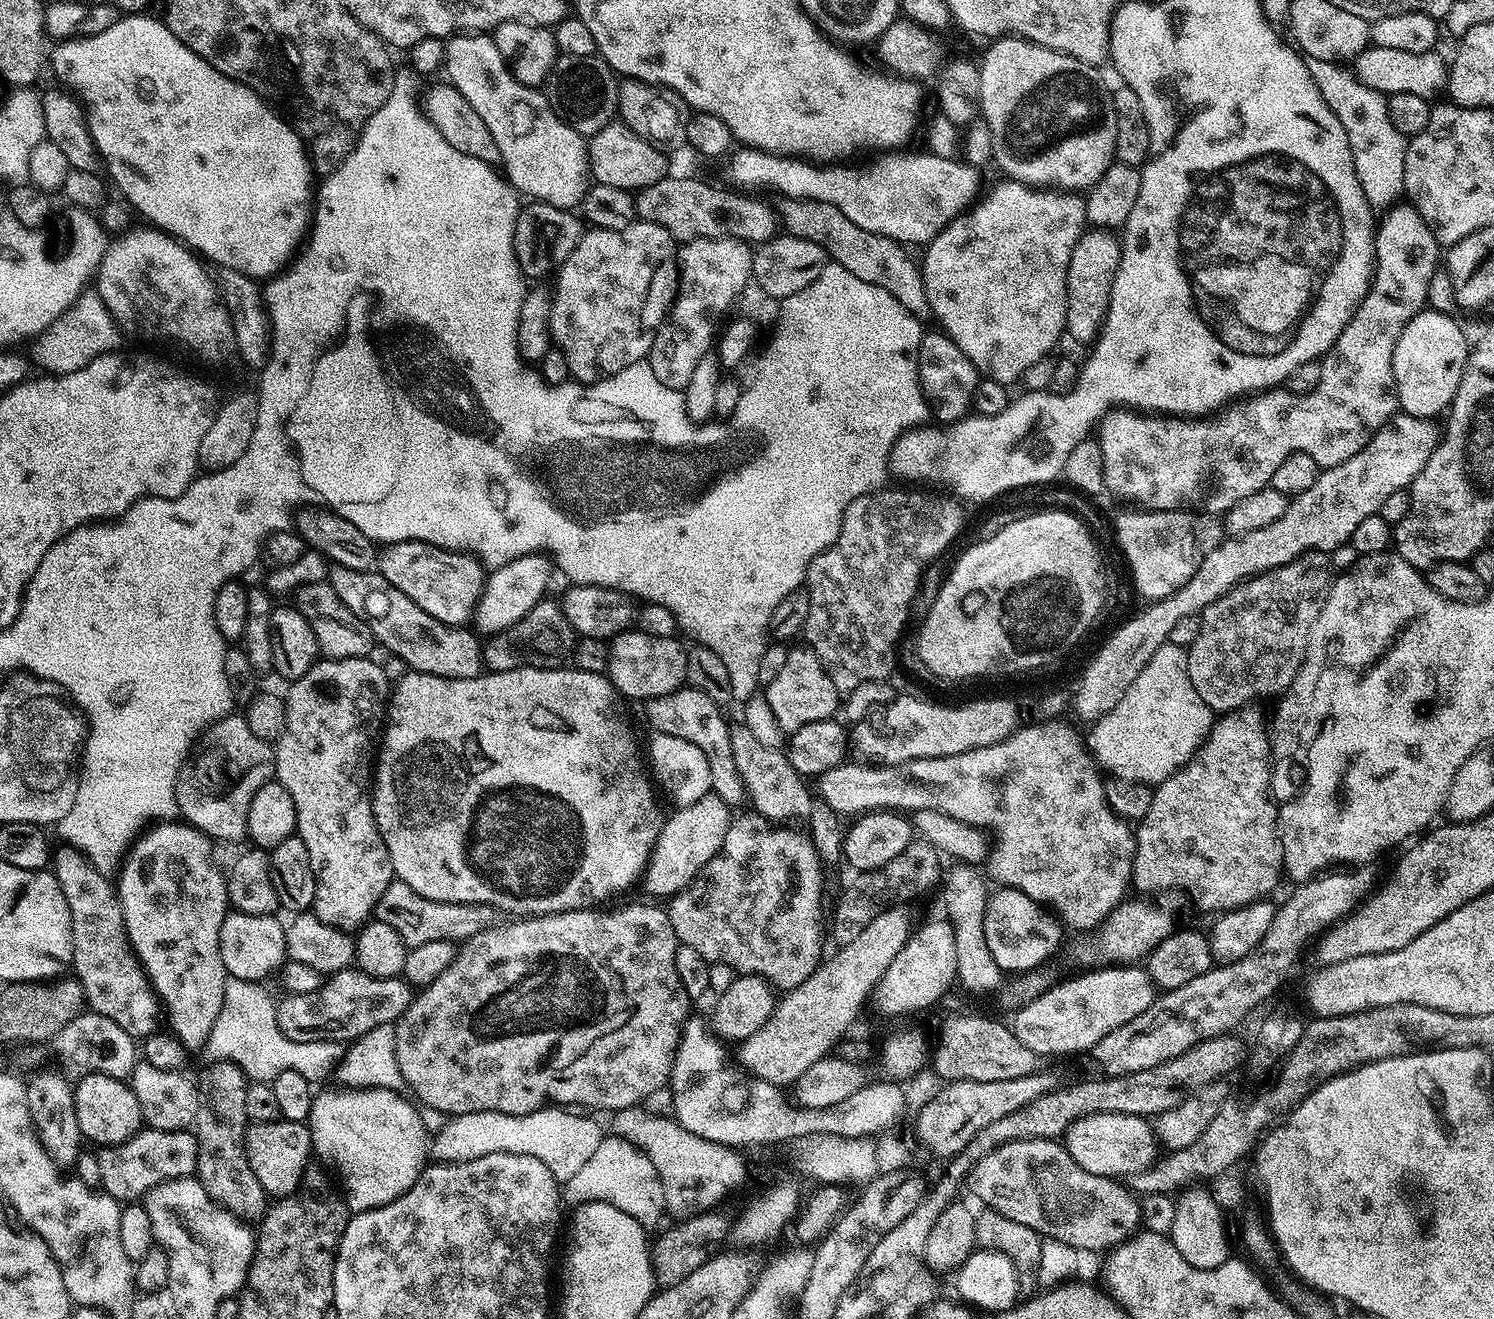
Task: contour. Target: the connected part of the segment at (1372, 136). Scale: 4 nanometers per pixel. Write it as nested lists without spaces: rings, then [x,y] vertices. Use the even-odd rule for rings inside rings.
[[[1309,59],[1307,65],[1310,78],[1314,78],[1326,106],[1334,110],[1338,122],[1342,122],[1342,130],[1348,132],[1354,170],[1362,186],[1362,194],[1366,194],[1373,209],[1391,209],[1404,196],[1404,163],[1408,140],[1401,132],[1394,130],[1394,122],[1390,122],[1388,97],[1366,86],[1355,71],[1343,63]]]

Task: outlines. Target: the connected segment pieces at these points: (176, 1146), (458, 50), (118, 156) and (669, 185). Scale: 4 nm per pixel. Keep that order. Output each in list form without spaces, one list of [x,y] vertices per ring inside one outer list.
[[[144,1126],[120,1144],[101,1147],[98,1152],[98,1170],[102,1174],[103,1191],[115,1200],[136,1202],[164,1180],[193,1175],[197,1158],[196,1137],[191,1131],[163,1132]]]
[[[457,34],[451,37],[446,44],[447,72],[447,83],[459,90],[490,130],[491,137],[498,144],[503,175],[521,197],[569,210],[583,205],[584,196],[590,187],[585,137],[579,136],[574,129],[566,126],[566,122],[562,122],[562,118],[558,118],[543,91],[528,88],[516,80],[508,61],[502,58],[502,54],[498,54],[498,46],[491,35]]]
[[[128,14],[123,18],[117,18],[110,30],[102,30],[97,36],[68,38],[57,43],[60,45],[50,52],[50,68],[56,71],[57,78],[61,80],[59,83],[78,97],[87,115],[88,129],[94,138],[96,150],[100,153],[106,172],[108,168],[107,175],[110,180],[112,175],[111,183],[114,188],[116,183],[117,190],[148,219],[145,221],[149,225],[175,236],[205,261],[213,260],[220,268],[238,270],[238,274],[246,274],[257,282],[267,281],[284,272],[293,263],[298,249],[305,243],[310,232],[310,221],[314,211],[314,169],[306,145],[295,127],[283,115],[280,117],[267,104],[269,101],[265,97],[259,96],[252,88],[247,88],[240,80],[222,74],[214,66],[207,64],[169,30],[163,19],[156,17],[155,20],[148,15]]]
[[[669,174],[663,180],[654,182],[654,186],[639,189],[635,197],[637,217],[662,226],[662,230],[666,230],[677,242],[729,236],[759,246],[771,240],[778,232],[777,215],[762,201],[752,196],[743,196],[740,192],[731,192],[728,188],[715,188],[692,176]]]

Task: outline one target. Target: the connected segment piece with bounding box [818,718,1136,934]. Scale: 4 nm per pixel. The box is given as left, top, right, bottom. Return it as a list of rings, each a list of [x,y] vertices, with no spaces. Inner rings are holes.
[[[1052,719],[1047,722],[1032,722],[1032,725],[1021,727],[1012,733],[1007,740],[998,742],[994,746],[975,748],[962,754],[943,756],[942,758],[918,758],[905,764],[890,764],[887,766],[873,766],[868,762],[845,762],[837,768],[826,770],[818,778],[821,798],[839,813],[841,817],[852,818],[857,814],[871,812],[873,810],[899,810],[904,814],[911,814],[918,810],[938,810],[950,814],[950,818],[958,818],[958,822],[966,822],[970,826],[983,830],[990,834],[990,847],[986,855],[986,876],[989,881],[997,880],[997,885],[1005,888],[1017,888],[1022,894],[1034,898],[1034,902],[1043,904],[1058,917],[1065,929],[1077,928],[1080,934],[1095,929],[1100,921],[1125,899],[1124,891],[1130,888],[1132,878],[1132,859],[1136,853],[1136,834],[1133,825],[1118,813],[1110,803],[1110,796],[1104,793],[1104,780],[1101,769],[1098,767],[1093,755],[1088,751],[1088,745],[1083,735],[1079,736],[1068,724],[1063,724],[1063,719]]]

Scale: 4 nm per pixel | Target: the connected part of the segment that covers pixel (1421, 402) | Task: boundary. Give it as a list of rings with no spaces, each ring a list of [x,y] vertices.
[[[1425,310],[1402,330],[1394,346],[1392,369],[1398,408],[1403,415],[1436,418],[1451,405],[1470,351],[1470,340],[1452,319],[1449,313]]]

